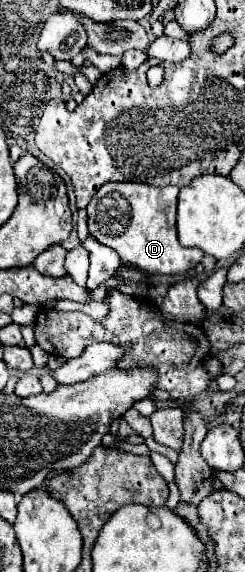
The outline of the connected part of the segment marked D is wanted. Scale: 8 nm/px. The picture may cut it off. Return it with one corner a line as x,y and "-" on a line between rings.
104,183
88,203
88,229
102,245
112,247
124,263
146,273
176,275
194,269
204,253
180,245
176,237
176,203
180,189
176,185
150,187
146,183

